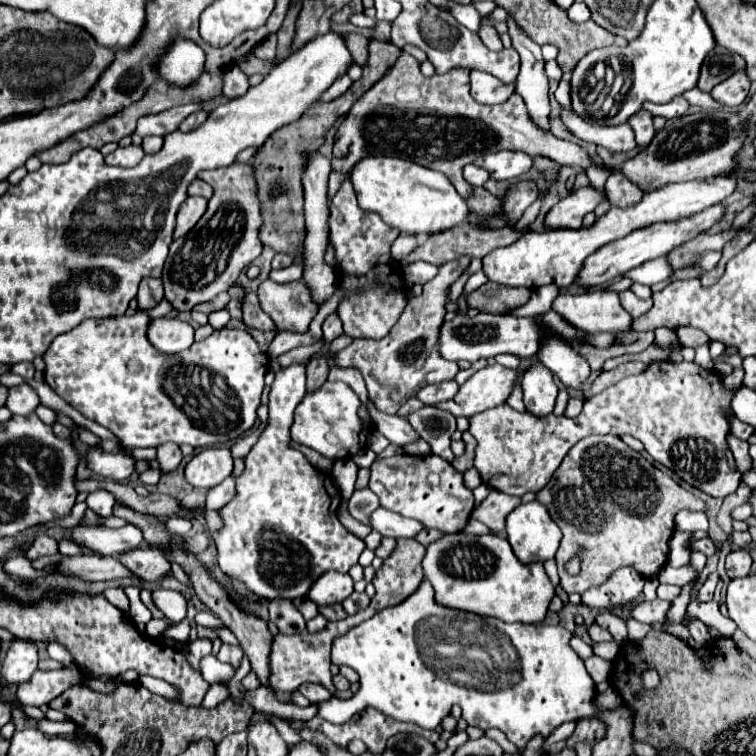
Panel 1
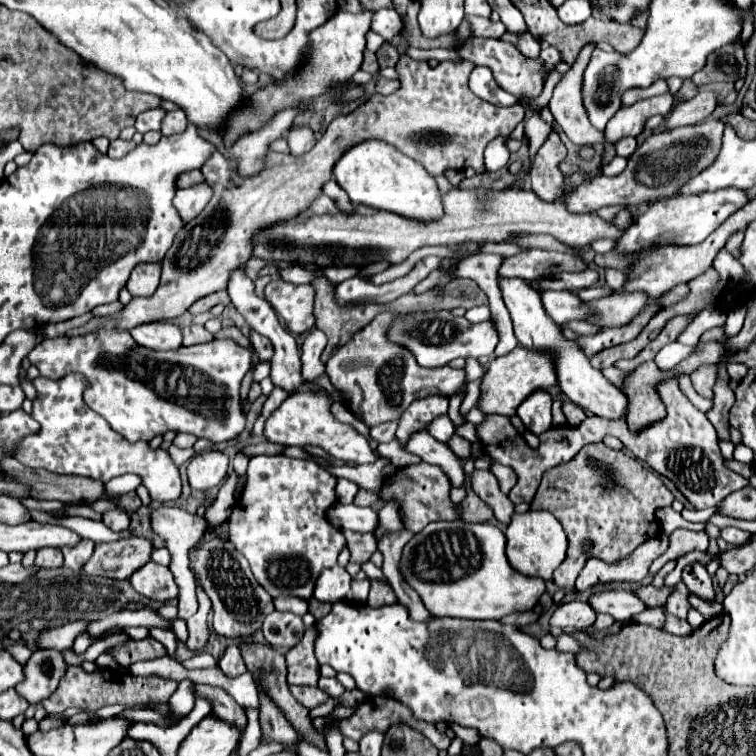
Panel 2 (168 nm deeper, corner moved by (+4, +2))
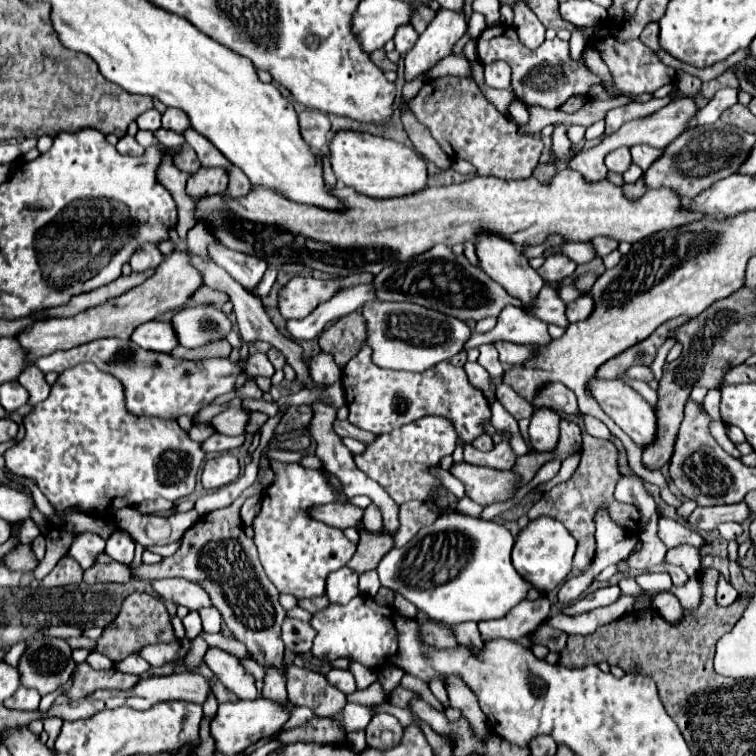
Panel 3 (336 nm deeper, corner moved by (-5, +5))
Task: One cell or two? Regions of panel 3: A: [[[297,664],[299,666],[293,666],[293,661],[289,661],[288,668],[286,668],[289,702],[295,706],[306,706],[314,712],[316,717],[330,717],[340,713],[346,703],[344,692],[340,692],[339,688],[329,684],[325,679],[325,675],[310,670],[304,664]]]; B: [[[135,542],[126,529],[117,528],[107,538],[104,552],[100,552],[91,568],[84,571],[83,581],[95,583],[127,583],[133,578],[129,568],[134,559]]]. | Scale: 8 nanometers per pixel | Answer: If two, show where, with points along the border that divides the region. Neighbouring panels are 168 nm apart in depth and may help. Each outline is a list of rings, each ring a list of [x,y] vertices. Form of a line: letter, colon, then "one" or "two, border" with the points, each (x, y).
A: one
B: two, border (104, 552), (113, 559), (128, 565)

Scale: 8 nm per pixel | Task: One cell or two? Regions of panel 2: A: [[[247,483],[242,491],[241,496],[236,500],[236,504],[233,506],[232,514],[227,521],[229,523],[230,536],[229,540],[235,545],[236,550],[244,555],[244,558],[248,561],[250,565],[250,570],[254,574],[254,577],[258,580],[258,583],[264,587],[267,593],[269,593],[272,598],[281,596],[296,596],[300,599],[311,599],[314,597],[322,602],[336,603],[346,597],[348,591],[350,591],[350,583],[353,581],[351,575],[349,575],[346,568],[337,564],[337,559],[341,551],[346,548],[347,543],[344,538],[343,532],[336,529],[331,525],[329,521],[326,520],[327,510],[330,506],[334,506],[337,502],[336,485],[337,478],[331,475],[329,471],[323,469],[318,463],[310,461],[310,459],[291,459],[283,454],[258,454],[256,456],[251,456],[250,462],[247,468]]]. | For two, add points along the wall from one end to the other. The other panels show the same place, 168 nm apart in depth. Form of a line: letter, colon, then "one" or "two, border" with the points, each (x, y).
A: two, border (337, 564), (326, 567), (320, 573), (314, 583), (313, 596)

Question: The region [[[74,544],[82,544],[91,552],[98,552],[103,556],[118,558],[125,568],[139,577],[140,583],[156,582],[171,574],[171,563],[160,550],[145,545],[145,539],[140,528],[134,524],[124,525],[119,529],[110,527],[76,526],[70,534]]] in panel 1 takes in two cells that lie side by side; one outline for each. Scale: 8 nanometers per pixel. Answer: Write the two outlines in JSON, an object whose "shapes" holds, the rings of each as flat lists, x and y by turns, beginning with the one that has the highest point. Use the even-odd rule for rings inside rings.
{"shapes":[[[134,524,124,525,119,529,81,525,73,528,70,536,74,544,82,544,91,552,114,558,145,545,142,531]],[[143,545,117,557,125,568,139,577,140,583,156,582,171,574,171,563,160,550]]]}

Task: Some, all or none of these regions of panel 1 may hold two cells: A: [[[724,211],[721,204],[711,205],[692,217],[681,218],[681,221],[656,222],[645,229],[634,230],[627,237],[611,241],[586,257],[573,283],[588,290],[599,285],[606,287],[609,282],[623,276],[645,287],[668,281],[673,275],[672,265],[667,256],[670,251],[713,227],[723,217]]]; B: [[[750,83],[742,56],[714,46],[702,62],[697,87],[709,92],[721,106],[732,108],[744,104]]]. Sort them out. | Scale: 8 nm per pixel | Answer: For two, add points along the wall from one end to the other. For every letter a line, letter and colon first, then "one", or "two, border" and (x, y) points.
A: two, border (666, 256), (661, 255), (646, 260), (638, 266), (631, 268), (625, 275)
B: two, border (746, 66), (739, 68), (708, 91)

